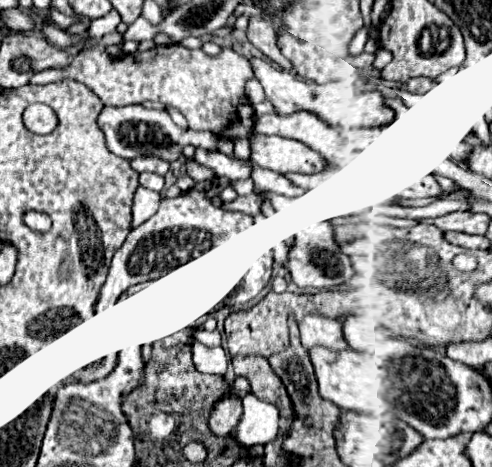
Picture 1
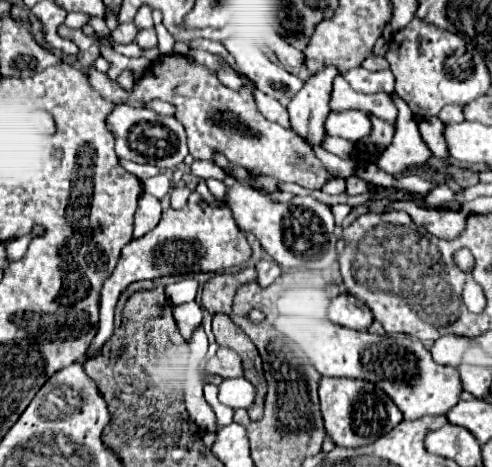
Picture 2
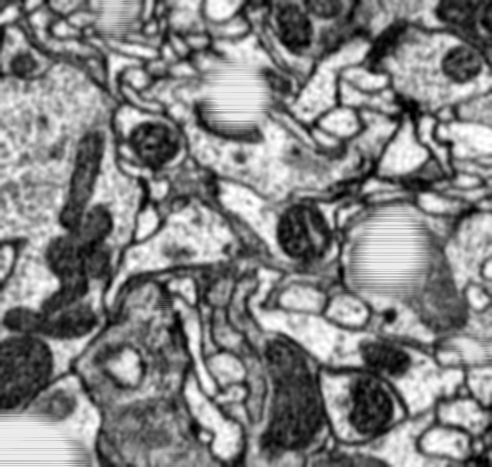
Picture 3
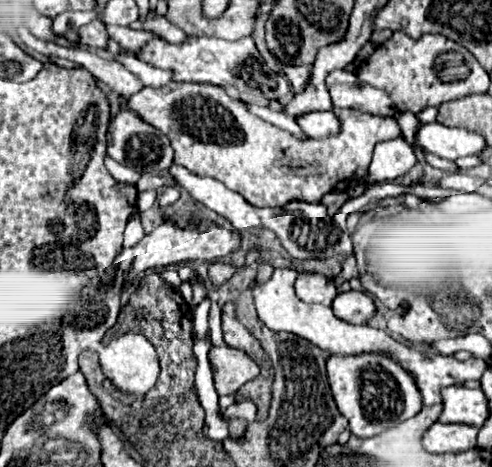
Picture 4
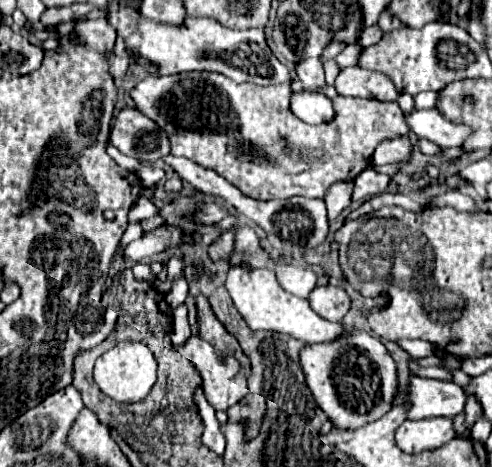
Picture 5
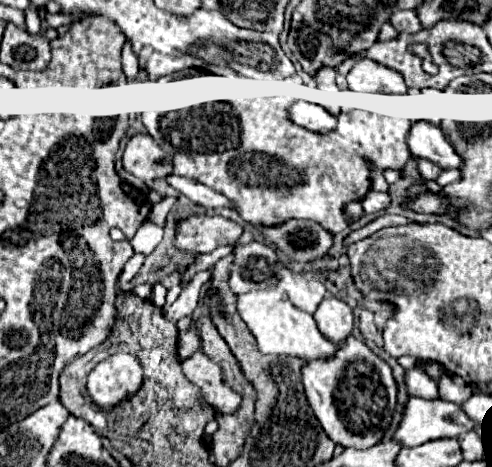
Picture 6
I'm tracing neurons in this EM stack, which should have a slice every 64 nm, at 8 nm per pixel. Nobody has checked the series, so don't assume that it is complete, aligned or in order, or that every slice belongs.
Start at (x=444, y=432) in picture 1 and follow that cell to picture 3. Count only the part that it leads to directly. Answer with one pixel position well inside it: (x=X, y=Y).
(x=416, y=377)

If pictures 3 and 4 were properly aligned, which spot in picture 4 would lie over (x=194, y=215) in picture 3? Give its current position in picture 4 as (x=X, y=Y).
(x=183, y=218)

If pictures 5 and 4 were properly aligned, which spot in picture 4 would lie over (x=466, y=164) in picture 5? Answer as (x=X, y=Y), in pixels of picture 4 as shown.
(x=464, y=174)

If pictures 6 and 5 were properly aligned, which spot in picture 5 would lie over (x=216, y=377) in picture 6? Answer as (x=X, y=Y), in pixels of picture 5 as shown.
(x=207, y=356)

